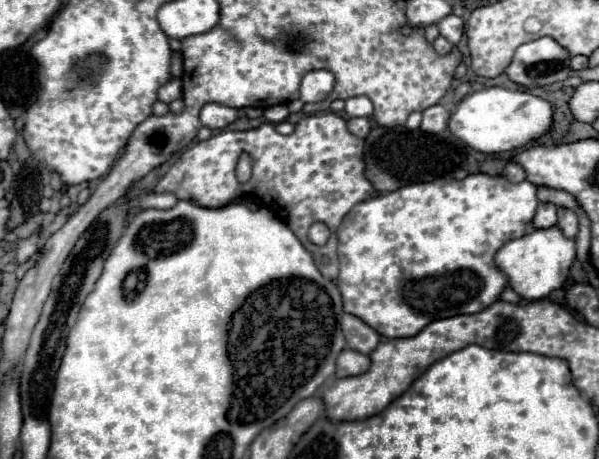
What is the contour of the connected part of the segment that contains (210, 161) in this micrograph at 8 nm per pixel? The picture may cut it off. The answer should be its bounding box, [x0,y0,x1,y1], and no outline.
[155,112,375,280]

